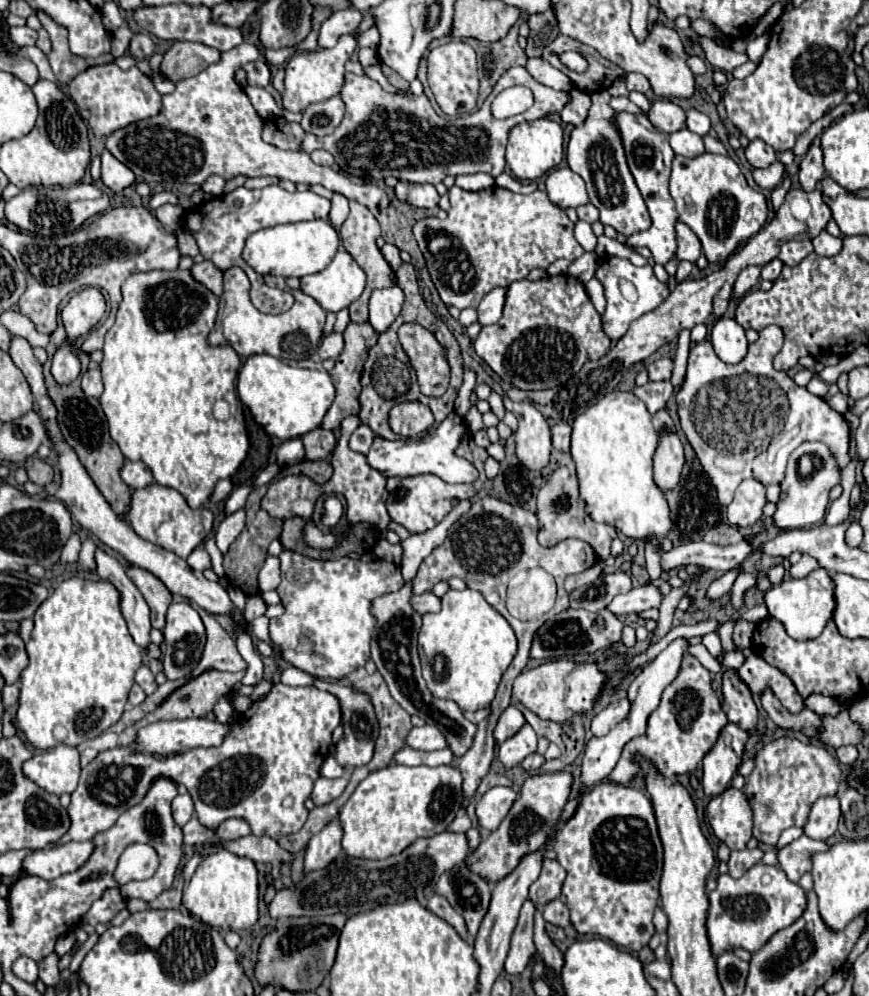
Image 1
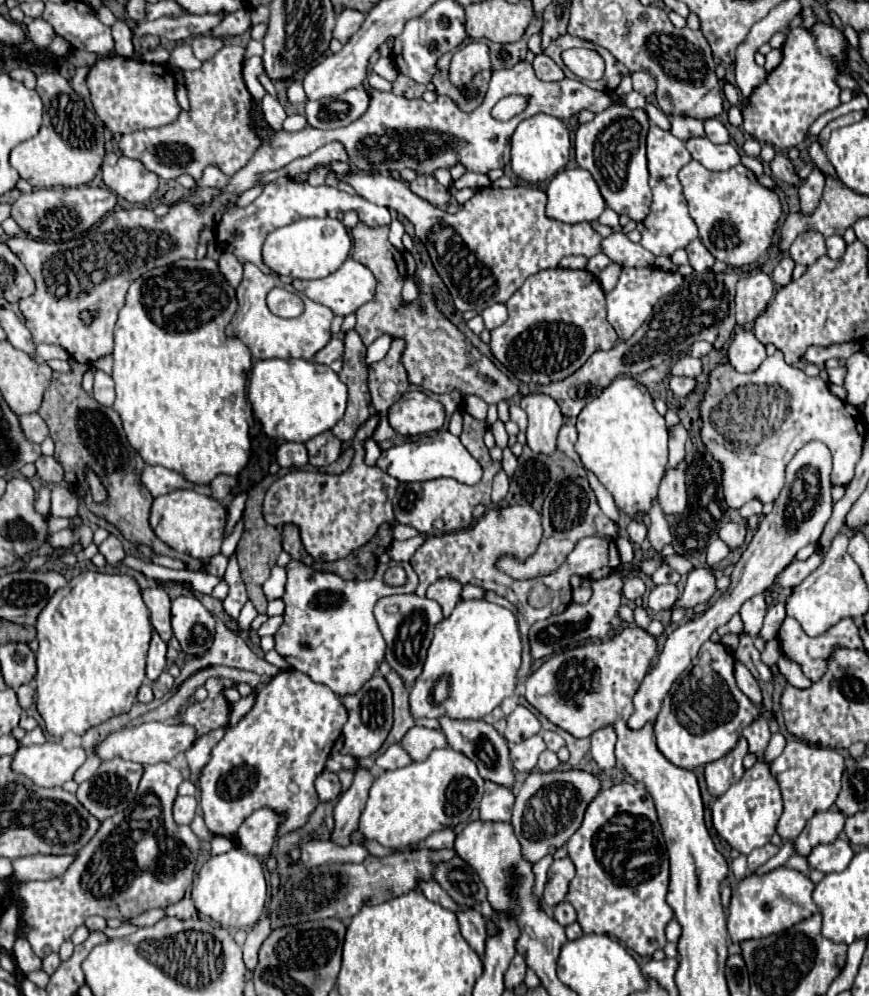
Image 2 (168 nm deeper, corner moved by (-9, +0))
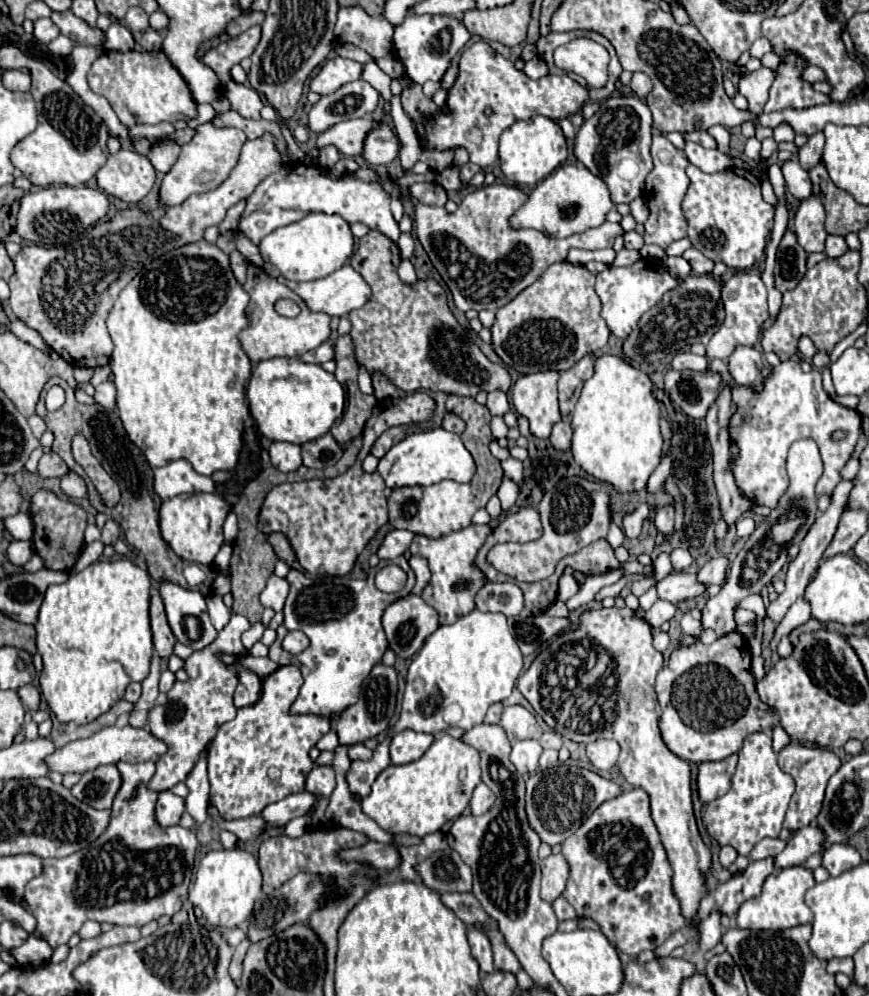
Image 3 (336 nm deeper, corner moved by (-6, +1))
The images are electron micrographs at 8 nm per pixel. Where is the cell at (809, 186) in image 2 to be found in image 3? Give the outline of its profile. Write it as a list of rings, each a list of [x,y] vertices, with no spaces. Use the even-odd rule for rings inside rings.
[[[815,194],[799,202],[799,208],[795,212],[795,234],[799,246],[807,254],[823,252],[825,238],[827,238],[823,222],[825,222],[825,210]]]

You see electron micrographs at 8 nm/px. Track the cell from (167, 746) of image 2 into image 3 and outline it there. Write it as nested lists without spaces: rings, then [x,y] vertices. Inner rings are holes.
[[[107,726],[99,732],[95,732],[89,738],[69,742],[63,748],[57,748],[55,754],[47,756],[47,766],[55,772],[67,774],[67,772],[79,772],[85,774],[89,770],[95,770],[103,764],[117,764],[117,762],[147,762],[147,760],[159,760],[167,752],[167,744],[153,736],[147,728],[135,728],[135,726]]]

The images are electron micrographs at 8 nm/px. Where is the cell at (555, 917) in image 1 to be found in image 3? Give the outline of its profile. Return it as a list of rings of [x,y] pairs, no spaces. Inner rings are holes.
[[[559,896],[559,898],[553,902],[553,908],[555,908],[555,914],[557,914],[557,920],[559,920],[559,922],[563,922],[563,920],[573,920],[573,918],[575,918],[573,906],[571,906],[563,896]]]

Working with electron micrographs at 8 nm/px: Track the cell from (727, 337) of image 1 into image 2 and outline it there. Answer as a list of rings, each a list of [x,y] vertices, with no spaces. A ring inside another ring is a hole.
[[[740,331],[732,337],[728,347],[728,363],[738,373],[752,373],[766,359],[764,345],[750,331]]]

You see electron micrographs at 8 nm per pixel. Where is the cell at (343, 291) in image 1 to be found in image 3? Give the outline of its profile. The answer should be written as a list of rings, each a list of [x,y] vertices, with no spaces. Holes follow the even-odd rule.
[[[345,264],[339,270],[335,270],[333,274],[325,276],[325,278],[319,278],[319,280],[291,282],[291,280],[285,280],[283,276],[279,276],[279,282],[283,282],[293,292],[297,292],[313,312],[325,312],[329,316],[345,316],[351,310],[361,308],[371,298],[369,284],[363,280],[363,276],[351,264]]]

